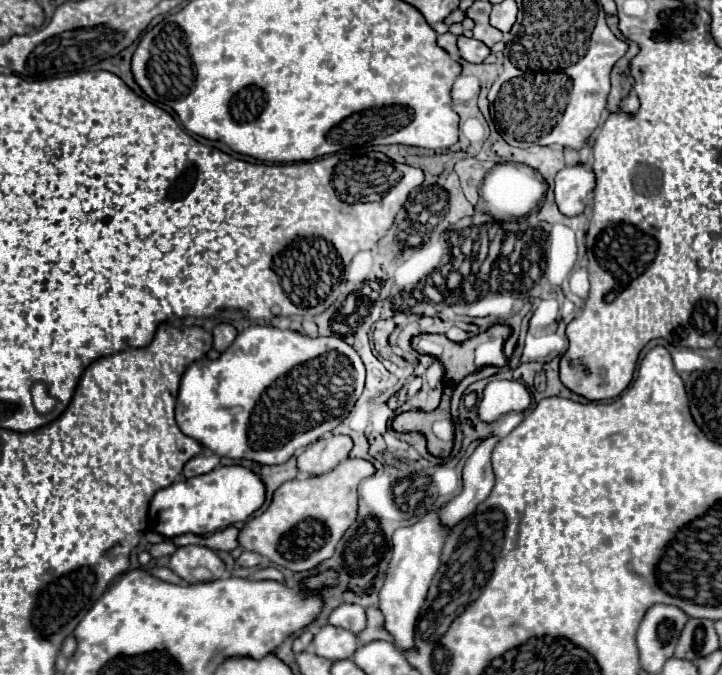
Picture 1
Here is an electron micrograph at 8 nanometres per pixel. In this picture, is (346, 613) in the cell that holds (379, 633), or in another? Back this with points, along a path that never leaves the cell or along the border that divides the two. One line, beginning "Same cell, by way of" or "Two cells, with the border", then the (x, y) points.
Two cells, with the border (358, 635), (365, 629), (366, 626), (366, 609)

